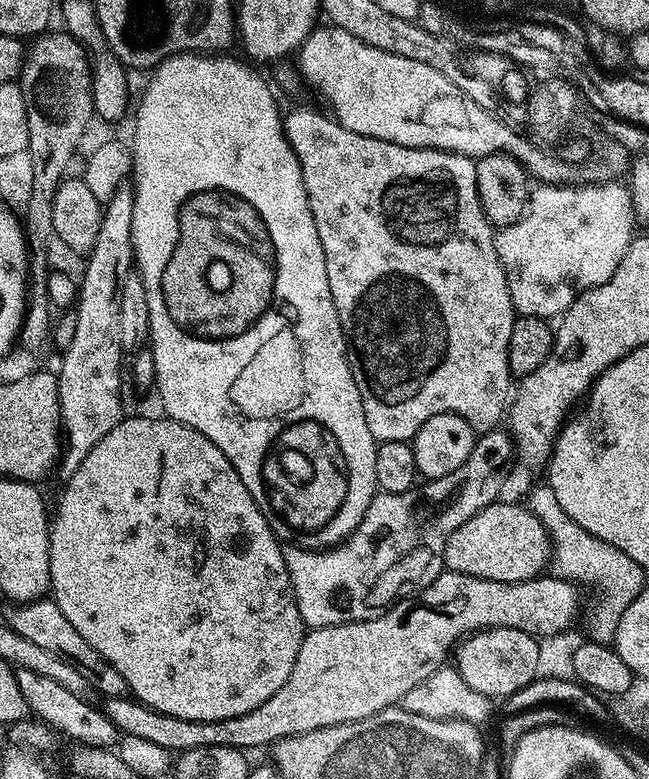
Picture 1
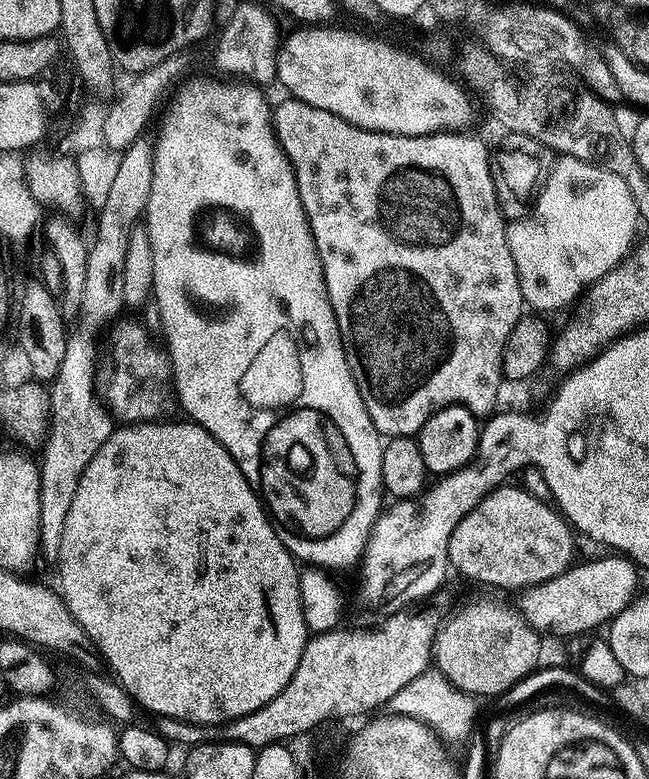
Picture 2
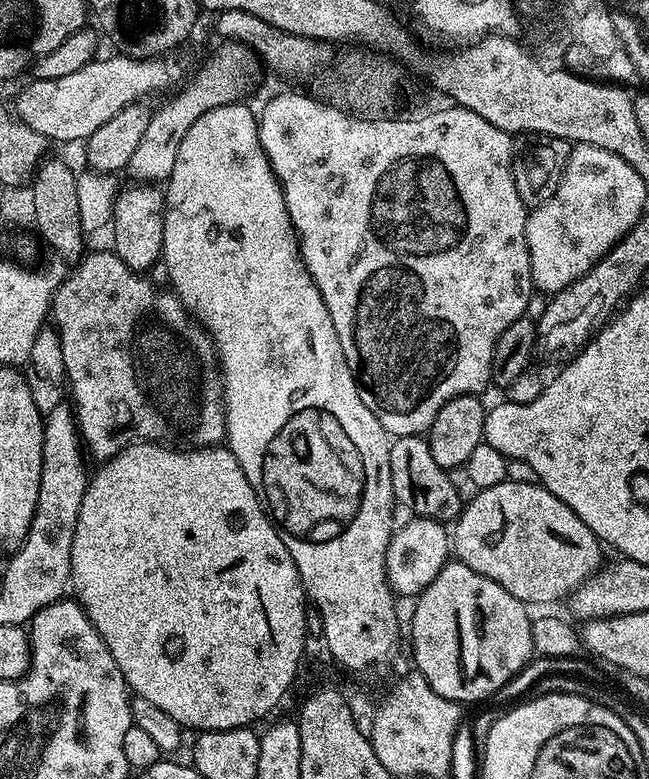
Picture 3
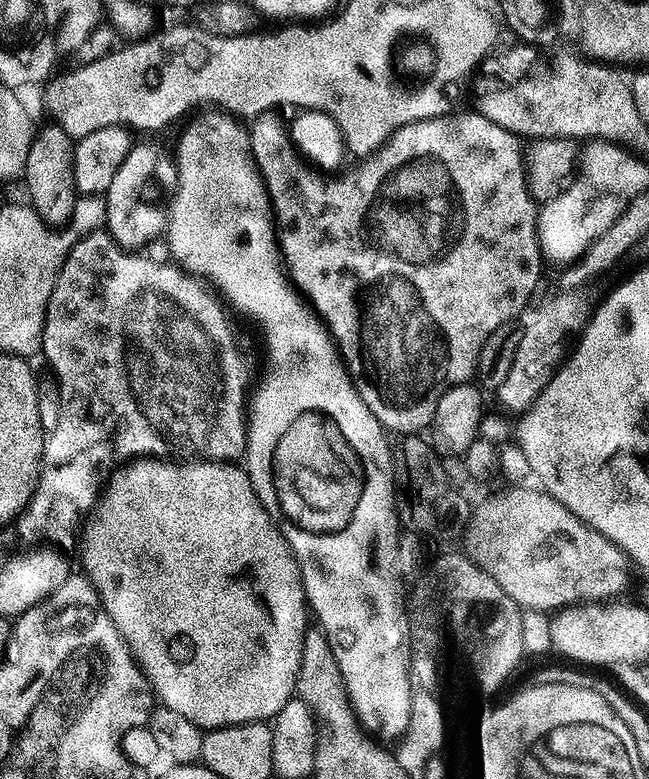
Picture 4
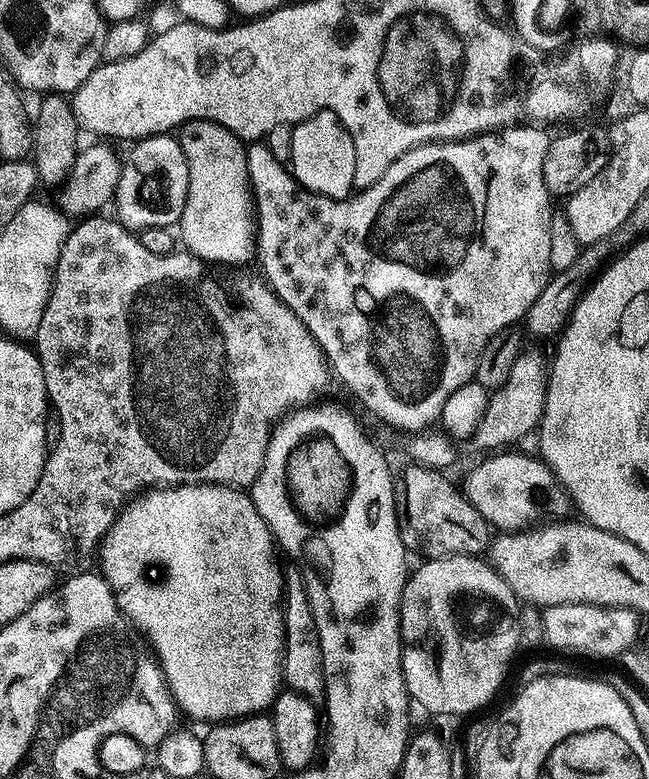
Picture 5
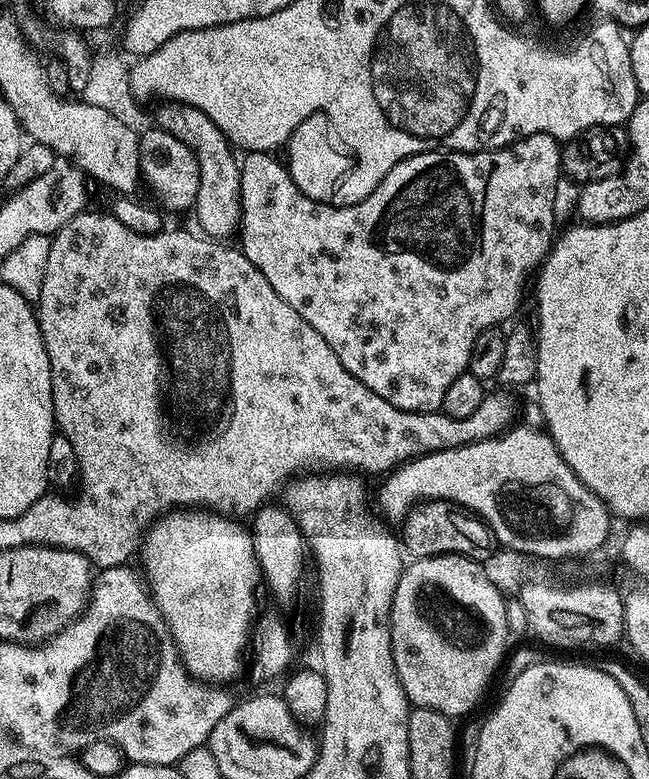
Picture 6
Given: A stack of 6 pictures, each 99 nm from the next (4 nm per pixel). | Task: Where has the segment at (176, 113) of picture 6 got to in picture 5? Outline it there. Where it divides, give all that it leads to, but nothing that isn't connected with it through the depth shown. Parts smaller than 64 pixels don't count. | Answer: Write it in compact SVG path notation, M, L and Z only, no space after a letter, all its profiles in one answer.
M188 120L178 129L178 139L190 166L190 186L186 194L186 206L178 225L182 244L185 244L199 261L213 266L244 266L256 252L256 222L254 201L248 183L248 149L230 130L220 129L209 120Z

